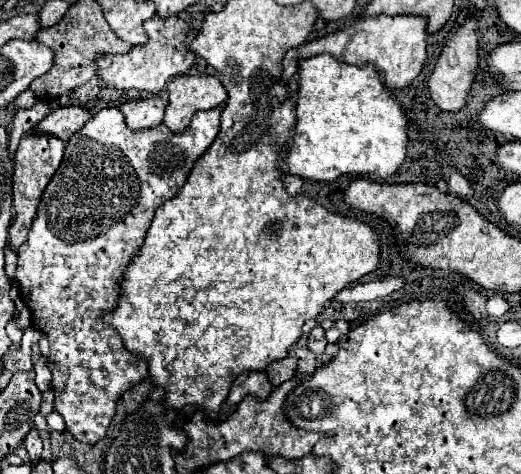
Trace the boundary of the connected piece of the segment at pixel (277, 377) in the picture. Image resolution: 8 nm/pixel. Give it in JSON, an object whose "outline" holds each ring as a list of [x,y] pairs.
{"outline":[[[286,356],[284,360],[272,362],[270,368],[266,370],[266,374],[270,374],[270,382],[274,386],[280,386],[282,382],[290,380],[296,374],[296,358],[294,356]]]}

